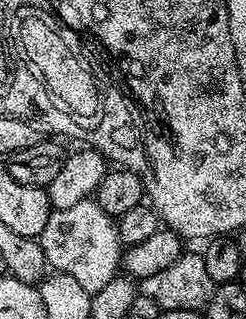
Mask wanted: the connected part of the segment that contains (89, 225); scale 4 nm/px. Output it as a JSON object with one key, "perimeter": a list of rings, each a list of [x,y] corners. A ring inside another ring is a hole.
{"perimeter":[[[97,200],[81,201],[76,203],[76,207],[53,210],[48,223],[44,223],[44,231],[36,240],[44,251],[47,266],[72,275],[86,293],[92,295],[100,291],[100,287],[105,287],[112,278],[119,276],[124,246],[118,238],[115,218],[109,217]]]}

